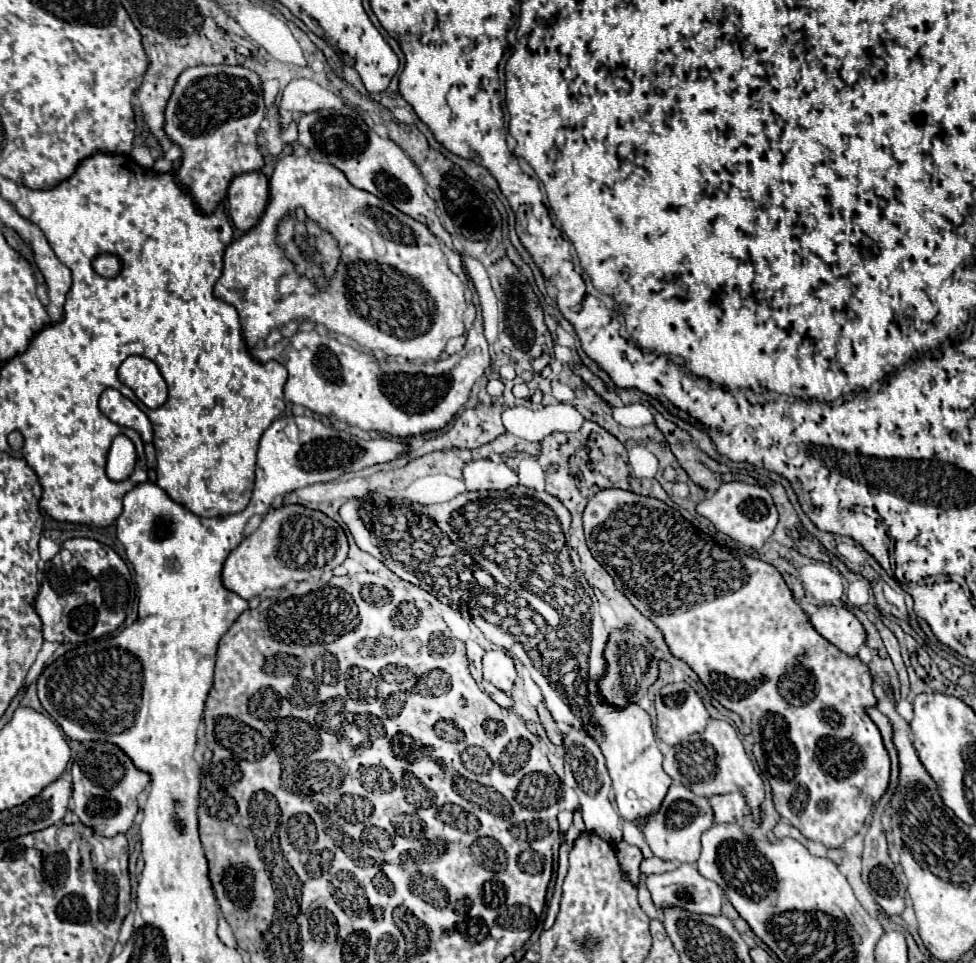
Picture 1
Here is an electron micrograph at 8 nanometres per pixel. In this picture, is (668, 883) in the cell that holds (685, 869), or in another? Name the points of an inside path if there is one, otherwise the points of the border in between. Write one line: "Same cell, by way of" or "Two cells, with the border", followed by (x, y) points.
Same cell, by way of (679, 879)

